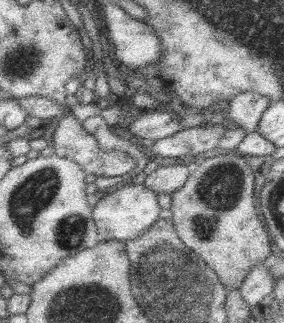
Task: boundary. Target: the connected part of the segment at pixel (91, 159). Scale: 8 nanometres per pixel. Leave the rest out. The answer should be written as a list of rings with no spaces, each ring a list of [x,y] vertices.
[[[70,113],[54,121],[55,128],[50,137],[53,154],[77,163],[85,174],[92,174],[95,177],[126,176],[133,168],[134,162],[130,154],[119,149],[102,151],[97,146],[97,141],[82,129],[81,123],[76,122]]]

